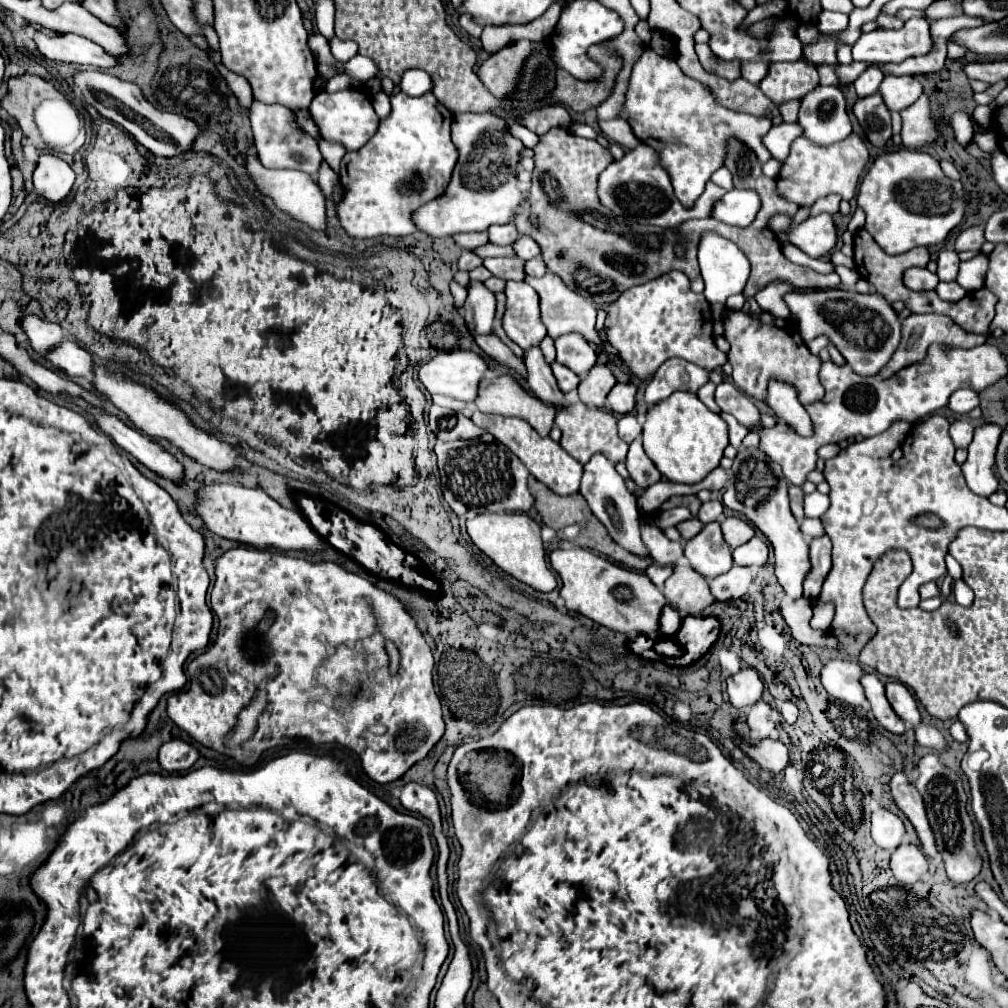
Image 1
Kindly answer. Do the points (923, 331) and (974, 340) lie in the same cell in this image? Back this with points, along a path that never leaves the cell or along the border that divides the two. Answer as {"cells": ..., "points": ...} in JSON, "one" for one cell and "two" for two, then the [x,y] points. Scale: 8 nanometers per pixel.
{"cells":"one","points":[[948,337]]}

